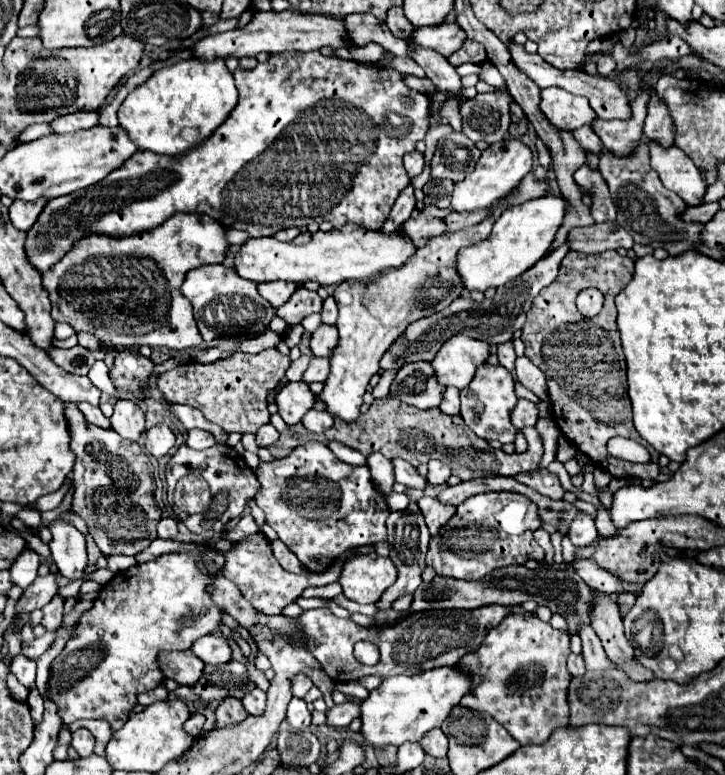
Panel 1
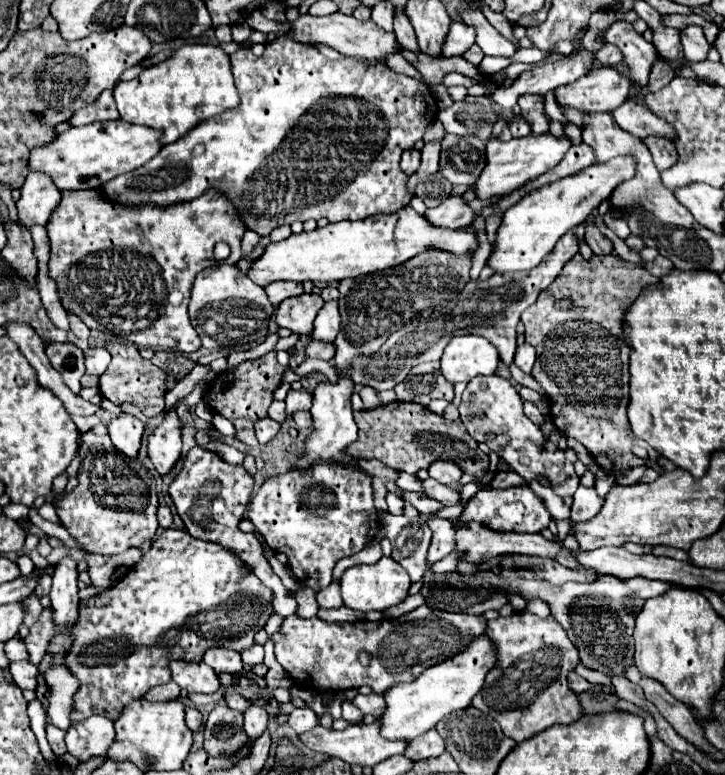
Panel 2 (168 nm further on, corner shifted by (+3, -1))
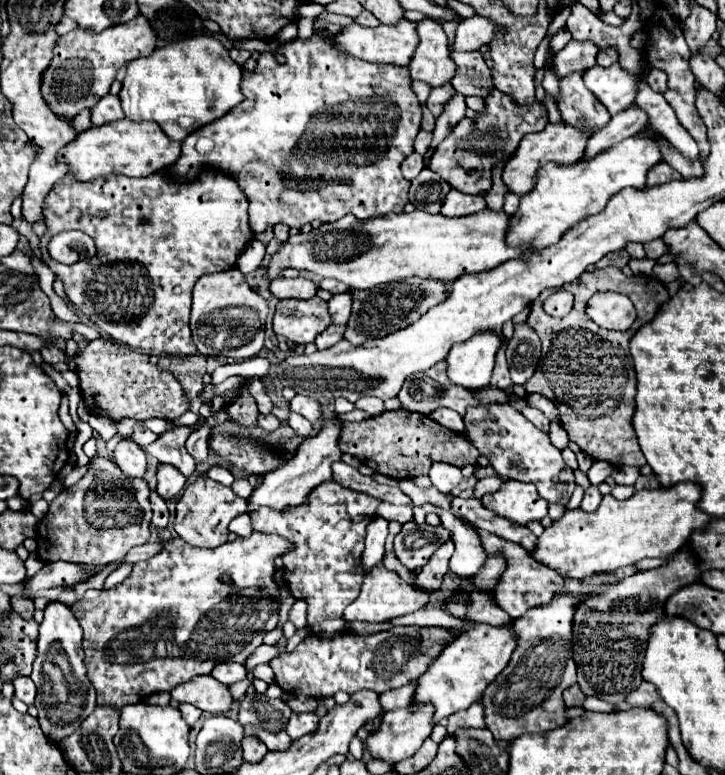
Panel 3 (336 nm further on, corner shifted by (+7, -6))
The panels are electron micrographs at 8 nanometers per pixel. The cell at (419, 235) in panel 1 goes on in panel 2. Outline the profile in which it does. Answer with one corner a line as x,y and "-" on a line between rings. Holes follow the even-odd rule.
457,196
457,198
447,198
437,208
427,210
425,216
427,216
429,224
433,224
437,228
457,230
457,228
469,226
471,224
471,216
475,216
475,212

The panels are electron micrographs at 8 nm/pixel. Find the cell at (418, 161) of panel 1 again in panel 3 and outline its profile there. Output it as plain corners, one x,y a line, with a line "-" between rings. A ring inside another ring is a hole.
413,153
413,155
409,155
409,157
405,157
405,161
401,163
401,171
403,171
403,177
405,179
415,179
419,173
421,173
421,169
423,169
425,165
423,165
423,157
419,155
419,153

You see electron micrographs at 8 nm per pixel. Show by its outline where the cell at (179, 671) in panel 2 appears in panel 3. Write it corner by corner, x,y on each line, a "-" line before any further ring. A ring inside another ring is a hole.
193,677
187,685
177,685
171,697
179,703
191,703
207,713
225,713
233,705
233,695
227,685
213,677

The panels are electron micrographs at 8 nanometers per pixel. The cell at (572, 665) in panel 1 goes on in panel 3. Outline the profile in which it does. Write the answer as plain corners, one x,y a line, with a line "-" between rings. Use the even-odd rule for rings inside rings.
571,685
569,689
563,691
563,699
565,699
567,707
581,707
585,701
585,695
581,693
579,685

